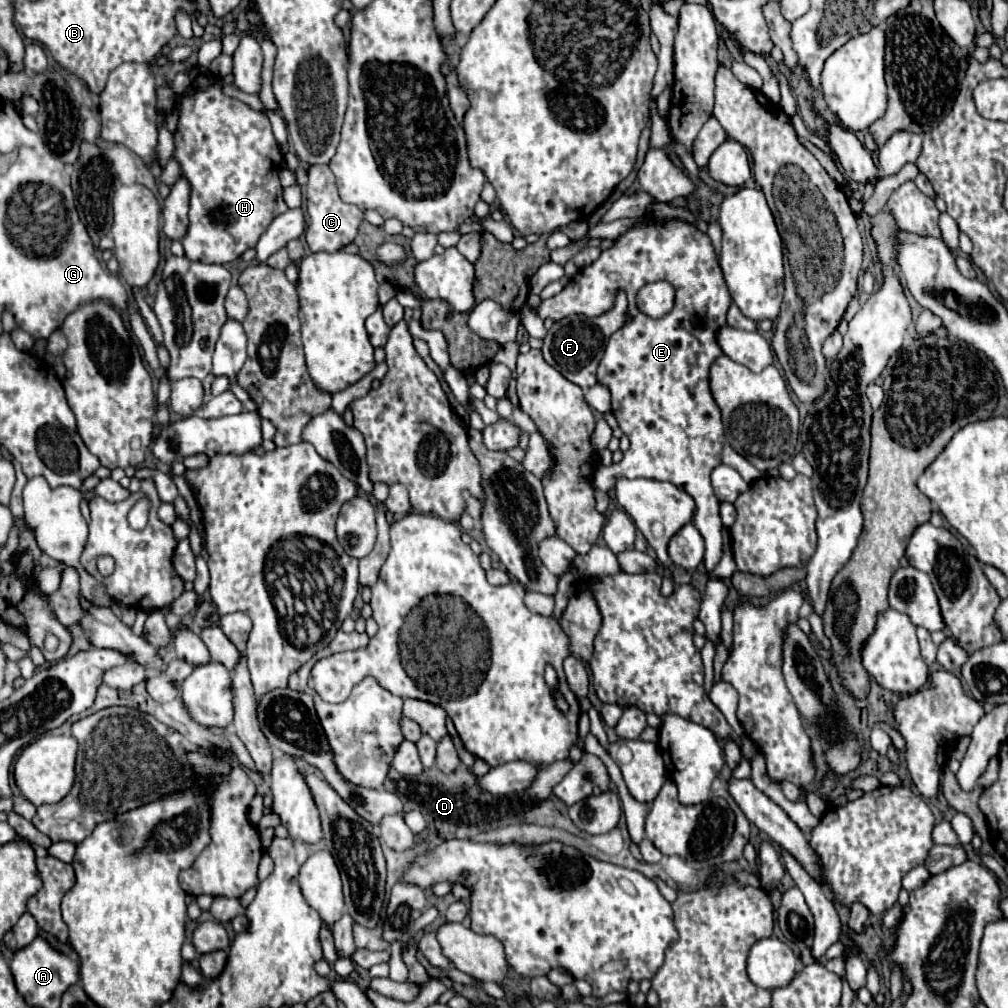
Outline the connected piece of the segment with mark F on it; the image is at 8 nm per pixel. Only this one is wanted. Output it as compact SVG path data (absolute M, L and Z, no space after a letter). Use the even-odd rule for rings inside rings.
M617 293L617 301L615 307L601 315L601 317L585 317L585 315L569 315L565 319L559 319L551 325L551 329L547 331L545 339L543 339L543 359L555 367L563 377L567 377L571 383L579 385L581 389L589 389L591 385L597 383L595 371L597 365L603 357L603 351L607 347L609 337L621 329L625 323L629 321L629 313L627 313L627 297L625 293Z

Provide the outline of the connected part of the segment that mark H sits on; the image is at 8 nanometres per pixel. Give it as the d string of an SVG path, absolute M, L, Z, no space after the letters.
M231 75L227 77L215 77L215 83L209 85L209 89L205 91L199 91L195 85L191 85L187 89L185 95L179 97L179 107L181 107L181 115L179 115L179 125L177 125L177 133L175 133L175 159L179 161L181 165L181 171L183 175L189 179L191 183L191 203L189 203L189 227L187 227L187 233L183 235L181 239L181 245L185 249L185 257L191 259L191 261L201 261L201 263L231 263L235 261L237 257L241 257L247 249L255 247L259 237L265 233L265 229L271 225L271 221L279 215L279 213L285 213L289 207L285 205L283 201L283 187L279 183L279 171L283 169L283 155L279 151L279 145L273 137L273 131L271 131L271 123L267 119L265 113L261 111L253 111L249 105L237 101L237 99L231 99L227 97L223 91L221 91L221 83L231 83Z

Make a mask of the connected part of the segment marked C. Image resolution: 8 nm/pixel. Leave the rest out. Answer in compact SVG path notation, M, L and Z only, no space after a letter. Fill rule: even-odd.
M311 165L309 167L309 181L307 181L307 245L311 251L327 251L335 253L349 245L355 239L357 227L363 221L363 211L357 205L349 205L341 201L335 185L335 177L329 165Z

